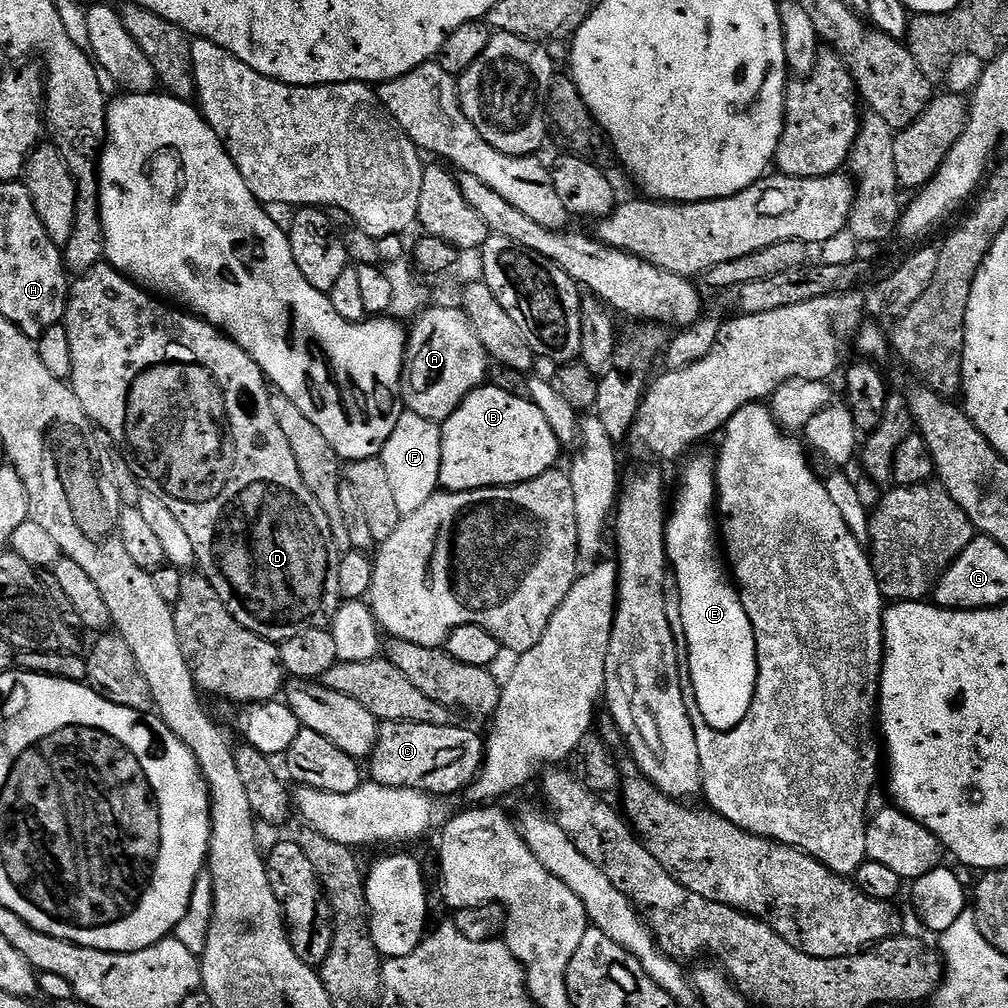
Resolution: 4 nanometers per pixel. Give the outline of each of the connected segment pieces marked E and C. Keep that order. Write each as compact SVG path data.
M696 456L684 468L684 477L680 480L681 488L676 492L676 505L672 508L672 517L668 520L668 529L663 529L662 535L666 538L666 546L668 547L668 562L670 565L671 575L674 577L674 592L680 595L680 620L678 616L678 624L684 627L684 636L682 632L682 640L686 645L686 675L691 678L694 686L694 694L698 702L698 710L702 714L702 718L706 718L708 725L712 727L714 732L729 732L731 728L737 728L742 722L742 718L746 718L746 714L752 705L754 698L754 690L756 689L756 679L758 678L758 670L760 665L756 658L756 635L752 629L750 618L746 614L746 610L740 601L740 593L733 581L730 579L729 569L726 567L725 561L722 559L722 544L718 539L718 520L714 513L718 508L718 497L716 495L716 460L708 456Z
M384 722L379 725L376 745L370 757L371 779L384 788L413 788L433 798L463 793L480 775L484 766L485 741L468 728L447 724L405 724Z

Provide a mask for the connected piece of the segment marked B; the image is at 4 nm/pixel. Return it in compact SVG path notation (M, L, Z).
M481 386L474 389L464 401L454 410L454 414L450 414L450 418L443 421L440 429L442 434L442 470L440 471L440 488L449 492L469 492L475 488L502 488L514 484L524 484L527 480L538 478L542 474L553 471L557 467L556 459L562 452L562 445L558 442L558 438L554 434L554 430L550 430L550 422L546 422L546 414L542 414L542 410L538 410L538 406L532 403L527 396L515 396L514 394L506 394L506 390L498 390L491 386Z

